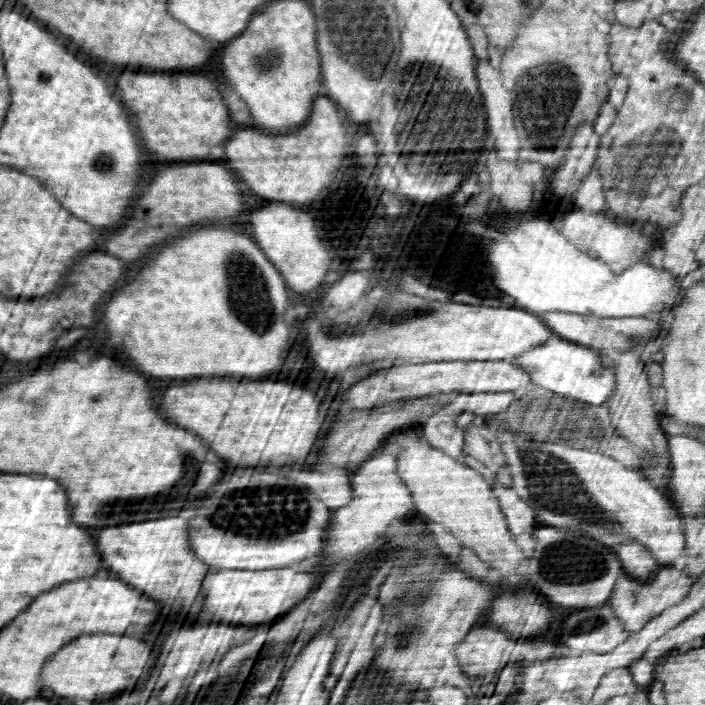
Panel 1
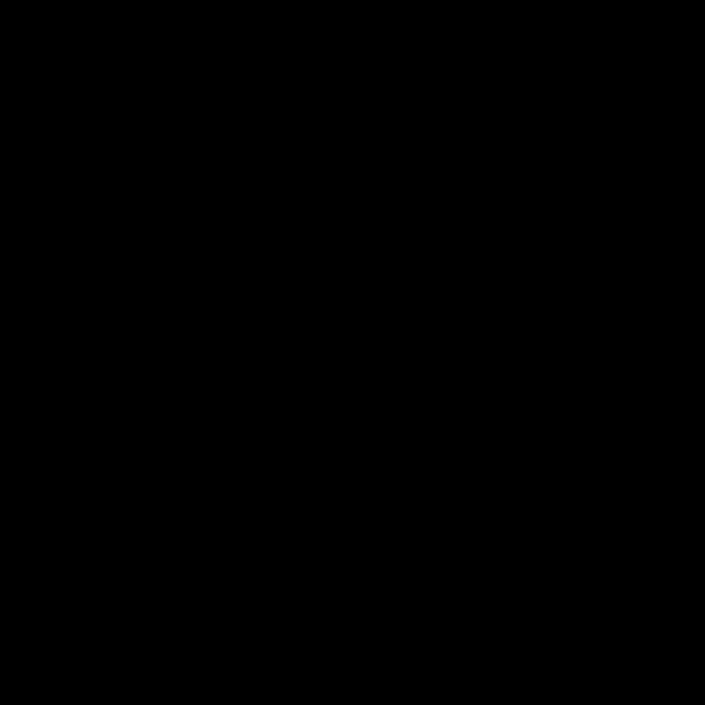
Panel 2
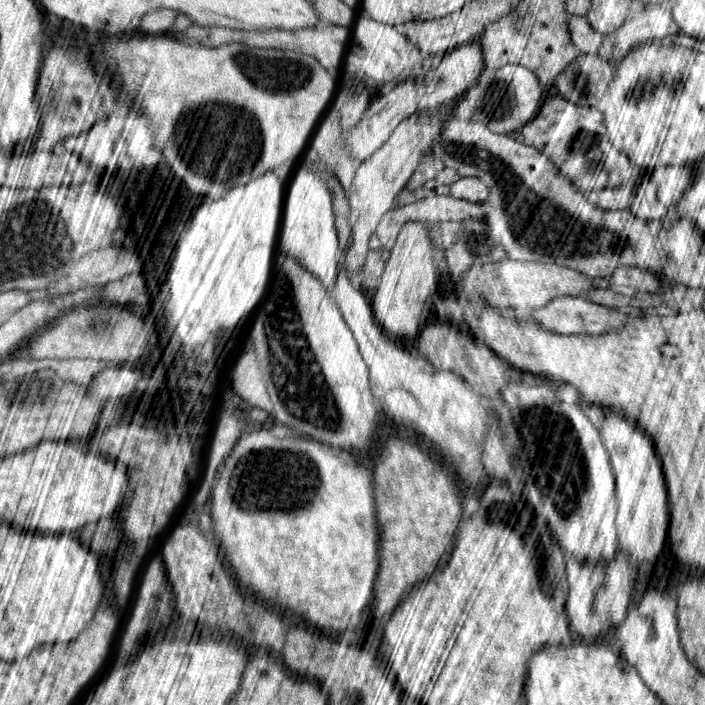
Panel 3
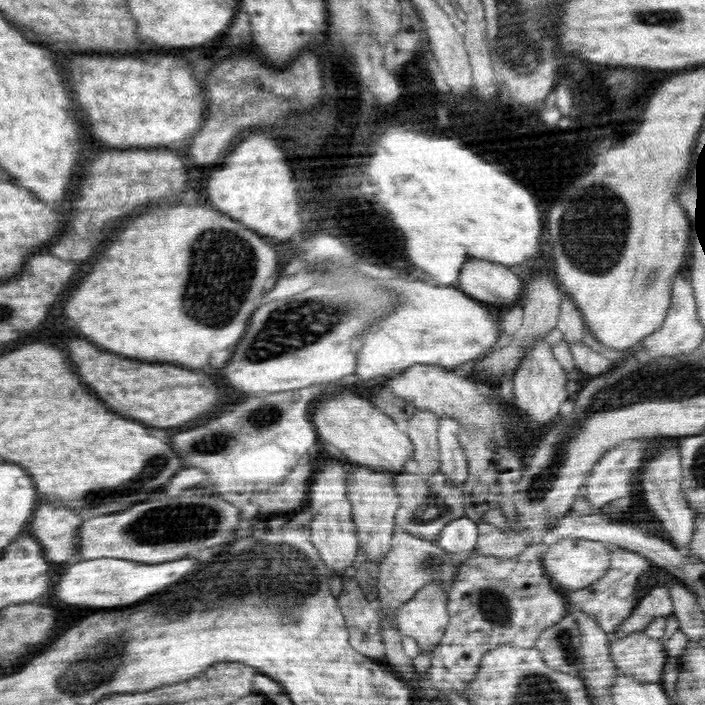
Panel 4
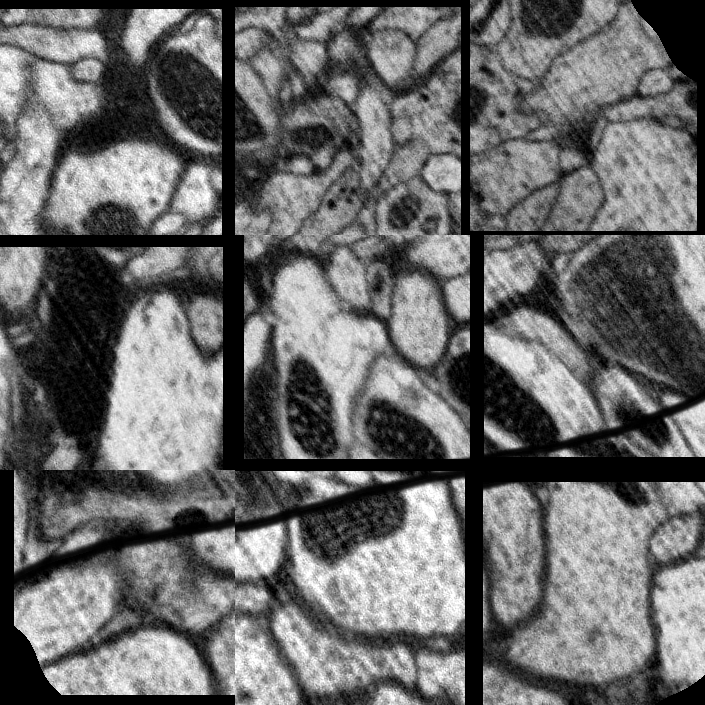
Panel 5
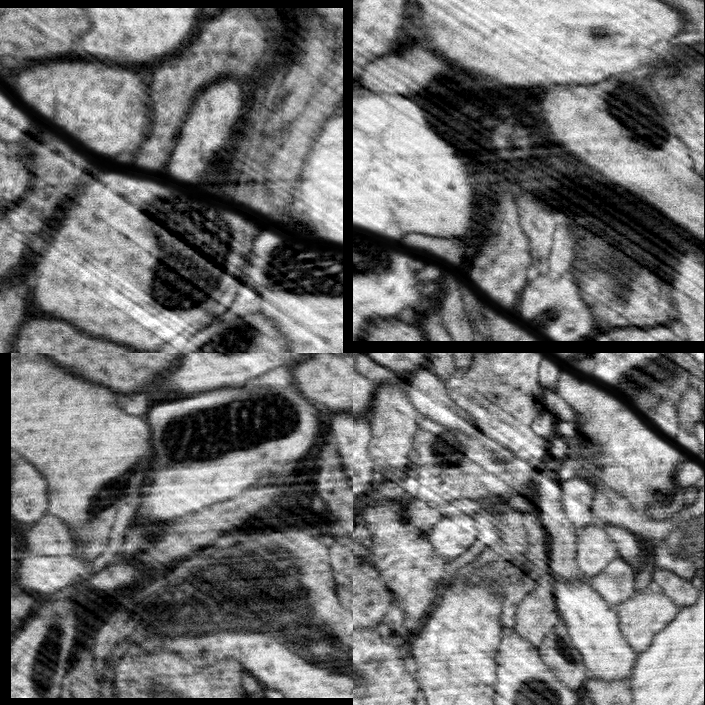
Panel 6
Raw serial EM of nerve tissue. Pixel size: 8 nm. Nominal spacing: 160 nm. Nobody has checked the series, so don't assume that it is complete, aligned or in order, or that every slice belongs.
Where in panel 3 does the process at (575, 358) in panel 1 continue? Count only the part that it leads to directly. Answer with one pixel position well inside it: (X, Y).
(306, 224)

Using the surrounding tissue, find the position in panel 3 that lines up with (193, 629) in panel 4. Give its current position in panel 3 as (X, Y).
(687, 442)

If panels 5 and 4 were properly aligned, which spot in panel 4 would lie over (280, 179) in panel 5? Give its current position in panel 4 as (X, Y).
(537, 400)

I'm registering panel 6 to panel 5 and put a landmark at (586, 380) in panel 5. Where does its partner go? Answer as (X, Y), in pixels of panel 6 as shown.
(225, 505)

